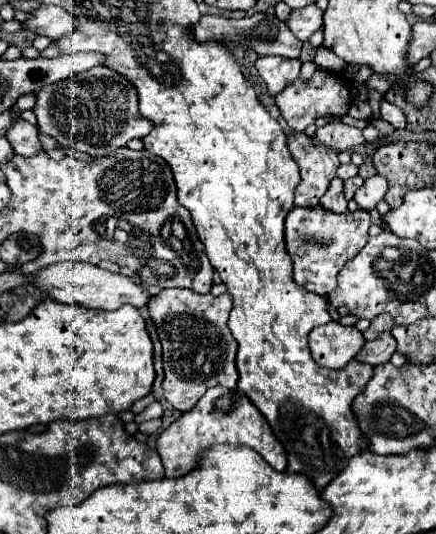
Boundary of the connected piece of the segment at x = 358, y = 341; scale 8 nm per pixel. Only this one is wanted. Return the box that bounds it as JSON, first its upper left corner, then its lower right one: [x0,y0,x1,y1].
[309,321,365,369]

